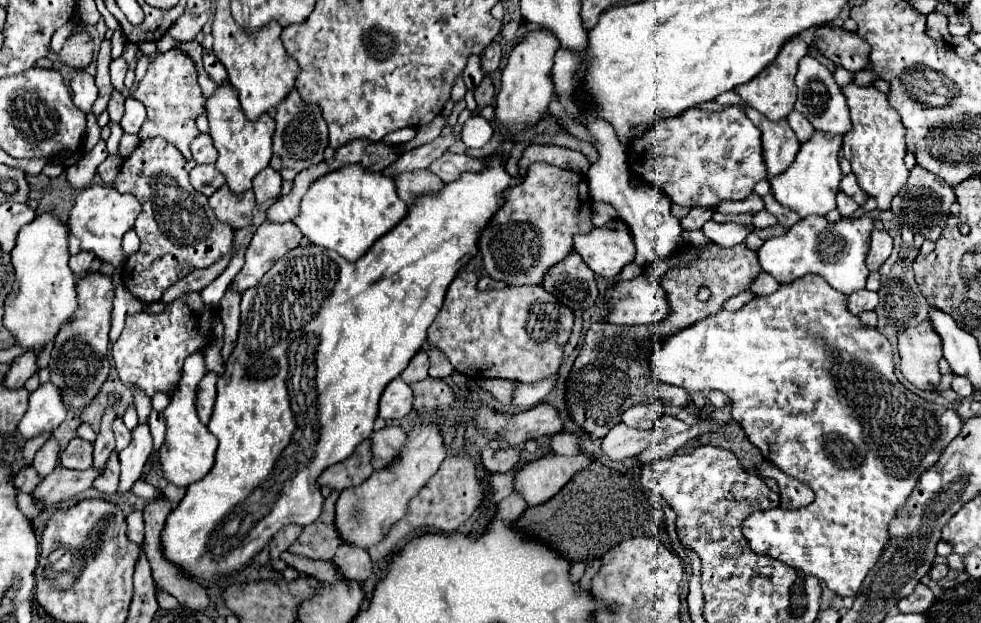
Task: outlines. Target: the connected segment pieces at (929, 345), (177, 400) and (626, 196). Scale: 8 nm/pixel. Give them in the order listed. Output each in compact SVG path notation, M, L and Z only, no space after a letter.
M929 319L899 333L899 355L901 373L907 381L919 389L937 391L937 383L941 379L937 363L943 355L941 337L933 331Z
M203 351L187 357L179 387L173 393L171 403L163 411L167 431L165 431L165 441L159 449L161 451L161 469L163 469L163 479L167 479L169 483L173 483L177 487L189 487L191 483L203 479L215 463L217 439L199 421L197 411L195 411L195 389L197 389L197 383L203 379L205 371L207 369L203 363Z
M587 117L585 121L587 131L597 139L597 151L599 151L599 161L593 163L587 171L587 183L589 183L589 193L593 197L593 201L601 201L601 203L609 203L617 215L629 225L635 245L637 245L637 257L635 263L639 267L651 265L661 257L671 255L671 251L675 251L681 245L681 225L679 219L675 219L671 215L671 201L669 197L659 191L657 187L653 187L651 183L645 183L645 187L637 187L633 189L631 183L627 181L627 155L625 155L625 147L619 143L615 129L605 123L603 119L593 119Z

